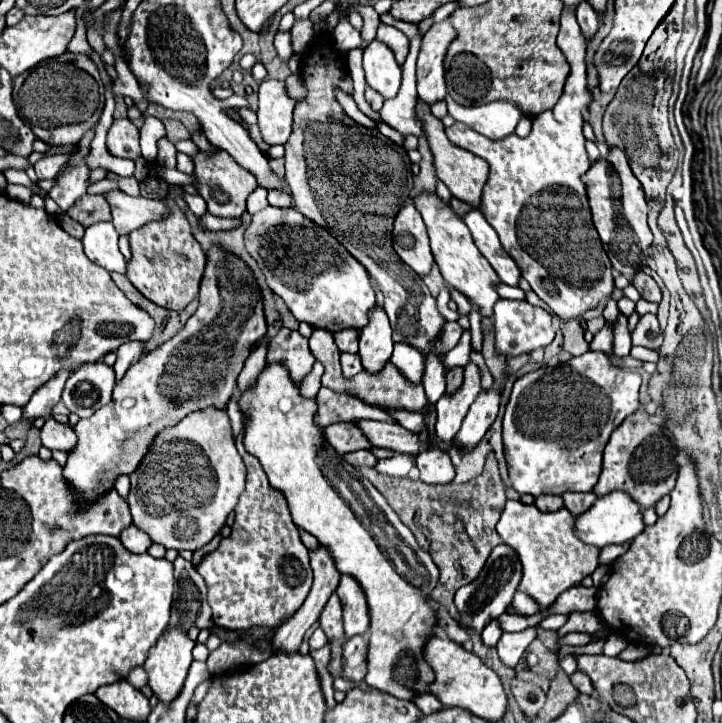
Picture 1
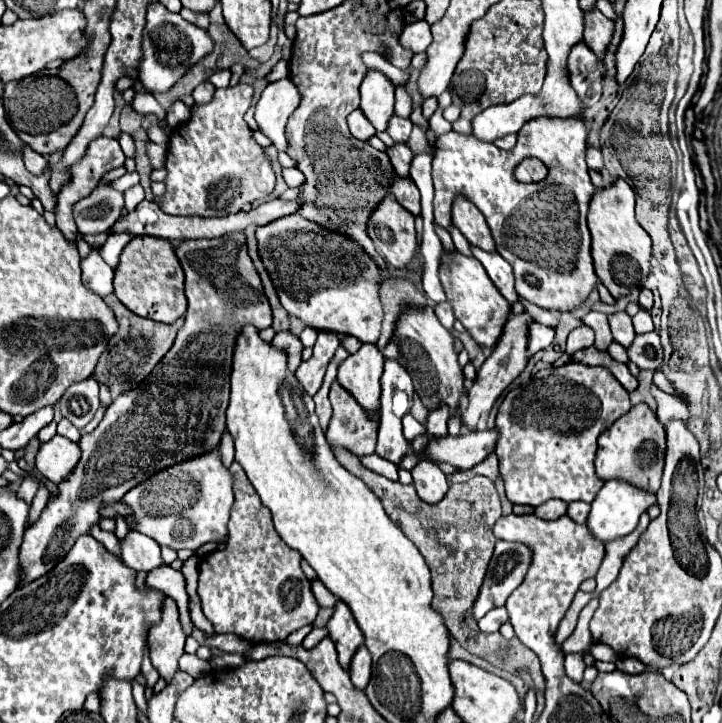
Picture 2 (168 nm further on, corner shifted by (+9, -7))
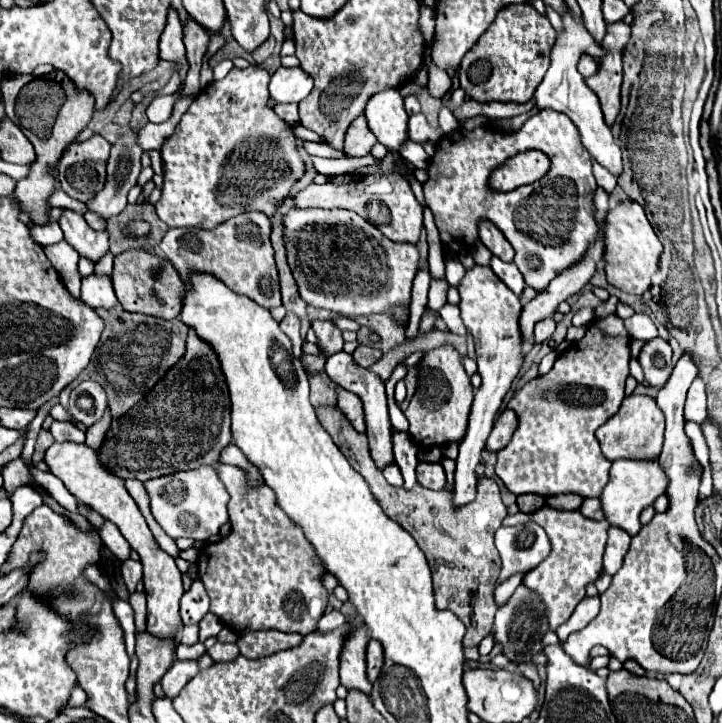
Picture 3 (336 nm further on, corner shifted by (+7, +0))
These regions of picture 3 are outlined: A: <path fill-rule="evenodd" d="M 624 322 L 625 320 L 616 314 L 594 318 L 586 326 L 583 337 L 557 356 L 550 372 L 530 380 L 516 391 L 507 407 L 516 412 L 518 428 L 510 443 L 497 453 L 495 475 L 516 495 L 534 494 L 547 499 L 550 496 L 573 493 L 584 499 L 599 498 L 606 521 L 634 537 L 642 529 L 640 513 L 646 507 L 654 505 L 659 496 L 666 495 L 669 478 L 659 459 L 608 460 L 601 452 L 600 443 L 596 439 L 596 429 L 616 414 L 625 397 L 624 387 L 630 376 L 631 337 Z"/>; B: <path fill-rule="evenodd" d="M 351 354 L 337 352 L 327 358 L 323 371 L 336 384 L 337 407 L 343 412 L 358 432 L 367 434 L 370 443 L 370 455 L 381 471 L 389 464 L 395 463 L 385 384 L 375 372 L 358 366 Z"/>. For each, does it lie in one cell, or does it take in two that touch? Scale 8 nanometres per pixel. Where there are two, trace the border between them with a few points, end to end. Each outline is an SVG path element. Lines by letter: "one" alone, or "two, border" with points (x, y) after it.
A: two, border (612, 461), (608, 470), (608, 481), (599, 497)
B: two, border (337, 387), (343, 387), (358, 396), (362, 403), (365, 431)

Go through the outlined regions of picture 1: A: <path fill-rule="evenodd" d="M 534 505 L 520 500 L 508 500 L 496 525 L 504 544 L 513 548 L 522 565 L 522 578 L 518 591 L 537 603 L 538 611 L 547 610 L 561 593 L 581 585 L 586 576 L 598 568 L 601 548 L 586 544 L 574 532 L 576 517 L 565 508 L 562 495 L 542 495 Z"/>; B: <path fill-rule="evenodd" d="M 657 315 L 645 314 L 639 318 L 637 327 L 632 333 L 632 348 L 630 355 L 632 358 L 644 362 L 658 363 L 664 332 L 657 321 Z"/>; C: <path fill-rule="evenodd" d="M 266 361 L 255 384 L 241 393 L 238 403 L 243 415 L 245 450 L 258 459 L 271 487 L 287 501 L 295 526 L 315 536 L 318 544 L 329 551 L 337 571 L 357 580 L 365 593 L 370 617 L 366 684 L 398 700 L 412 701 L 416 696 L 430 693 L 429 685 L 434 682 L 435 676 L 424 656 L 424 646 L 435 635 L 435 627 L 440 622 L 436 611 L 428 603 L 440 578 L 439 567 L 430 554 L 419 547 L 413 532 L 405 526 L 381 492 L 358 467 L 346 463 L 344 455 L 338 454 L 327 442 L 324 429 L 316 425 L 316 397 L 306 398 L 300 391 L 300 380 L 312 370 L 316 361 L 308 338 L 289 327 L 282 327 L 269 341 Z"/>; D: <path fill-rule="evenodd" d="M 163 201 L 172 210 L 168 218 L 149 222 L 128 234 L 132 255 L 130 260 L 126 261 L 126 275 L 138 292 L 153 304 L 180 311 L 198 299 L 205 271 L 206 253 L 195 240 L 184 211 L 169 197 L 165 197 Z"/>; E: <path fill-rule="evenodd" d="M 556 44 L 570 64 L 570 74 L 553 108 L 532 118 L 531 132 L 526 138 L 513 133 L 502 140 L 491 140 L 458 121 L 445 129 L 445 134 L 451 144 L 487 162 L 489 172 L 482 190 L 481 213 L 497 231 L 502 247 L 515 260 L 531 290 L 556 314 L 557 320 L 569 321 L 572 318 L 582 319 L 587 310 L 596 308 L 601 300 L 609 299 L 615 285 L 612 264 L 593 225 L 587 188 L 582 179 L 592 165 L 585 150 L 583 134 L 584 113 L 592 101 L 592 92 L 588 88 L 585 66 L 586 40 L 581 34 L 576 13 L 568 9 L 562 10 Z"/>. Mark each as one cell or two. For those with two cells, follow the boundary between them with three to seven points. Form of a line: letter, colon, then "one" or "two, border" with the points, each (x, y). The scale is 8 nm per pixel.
A: two, border (533, 505), (536, 505), (542, 511), (555, 511), (564, 507)
B: two, border (632, 346), (641, 345), (657, 351)
C: two, border (267, 362), (279, 361), (299, 383)
D: one
E: one

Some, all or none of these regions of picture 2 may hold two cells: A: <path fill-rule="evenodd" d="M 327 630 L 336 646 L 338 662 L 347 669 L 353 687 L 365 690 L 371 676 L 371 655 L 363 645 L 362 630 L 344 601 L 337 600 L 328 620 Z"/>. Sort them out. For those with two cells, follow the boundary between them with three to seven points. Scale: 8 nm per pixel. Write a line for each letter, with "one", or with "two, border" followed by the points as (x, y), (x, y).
A: two, border (362, 645), (356, 649), (348, 661), (348, 670)

